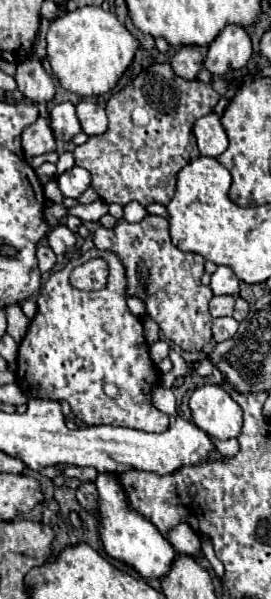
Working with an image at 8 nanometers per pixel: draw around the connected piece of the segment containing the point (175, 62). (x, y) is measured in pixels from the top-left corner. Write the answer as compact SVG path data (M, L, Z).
M182 46L170 58L170 64L172 64L176 76L186 78L186 80L194 80L202 68L202 54L198 52L196 46Z

